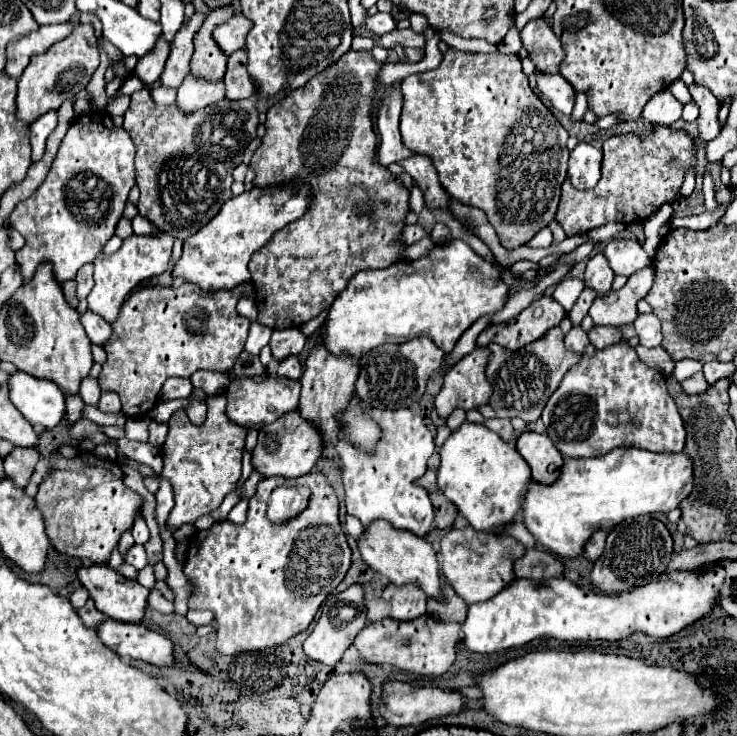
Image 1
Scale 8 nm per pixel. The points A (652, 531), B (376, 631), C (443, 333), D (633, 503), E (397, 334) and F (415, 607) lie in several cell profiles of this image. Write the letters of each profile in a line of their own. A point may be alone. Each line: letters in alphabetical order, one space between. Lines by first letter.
A
B
C E
D
F

